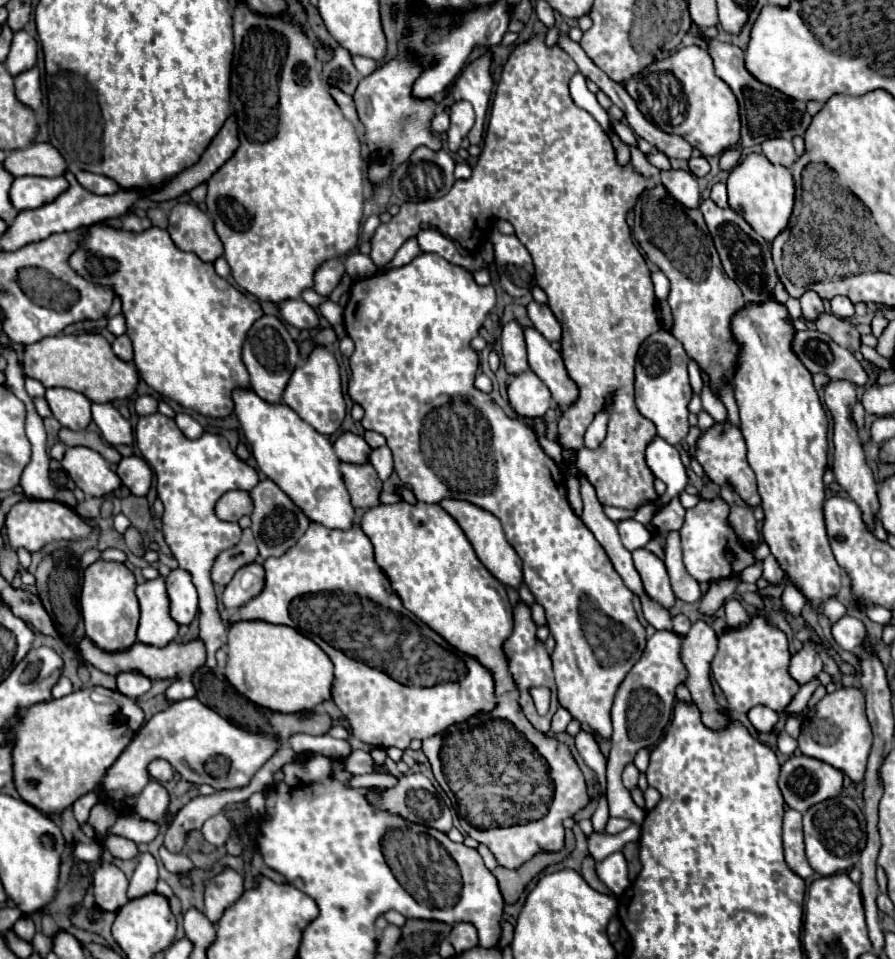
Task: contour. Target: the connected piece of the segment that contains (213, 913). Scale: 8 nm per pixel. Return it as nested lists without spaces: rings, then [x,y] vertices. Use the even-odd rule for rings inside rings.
[[[224,867],[218,875],[204,883],[204,911],[206,917],[216,923],[224,909],[240,899],[244,893],[244,880],[232,867]]]

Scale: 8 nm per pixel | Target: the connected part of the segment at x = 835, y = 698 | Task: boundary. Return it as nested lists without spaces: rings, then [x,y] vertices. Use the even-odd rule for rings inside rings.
[[[840,687],[834,693],[826,693],[802,717],[802,731],[798,737],[800,751],[808,757],[834,765],[844,775],[848,775],[852,781],[862,781],[870,745],[872,745],[872,729],[864,713],[864,695],[856,687]]]

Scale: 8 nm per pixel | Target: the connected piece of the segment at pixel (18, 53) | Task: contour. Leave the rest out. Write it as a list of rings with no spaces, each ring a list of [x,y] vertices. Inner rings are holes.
[[[16,31],[8,59],[4,61],[6,71],[12,77],[16,77],[16,75],[32,69],[36,65],[36,51],[38,51],[38,45],[36,45],[34,37],[28,35],[26,31]]]

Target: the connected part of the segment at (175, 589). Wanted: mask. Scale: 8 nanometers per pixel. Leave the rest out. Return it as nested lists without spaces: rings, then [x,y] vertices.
[[[172,569],[166,577],[170,615],[180,625],[190,625],[198,613],[198,593],[192,583],[192,575],[184,569]]]

